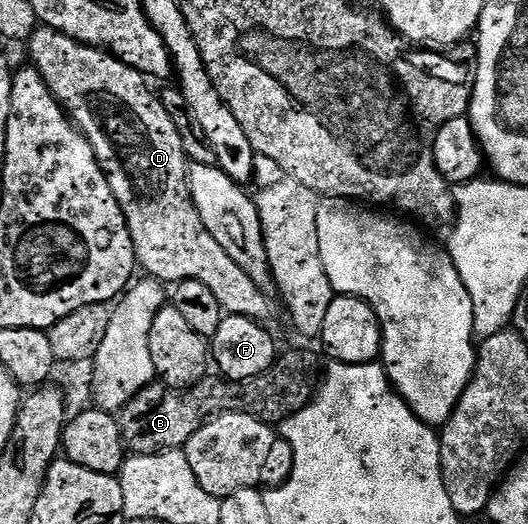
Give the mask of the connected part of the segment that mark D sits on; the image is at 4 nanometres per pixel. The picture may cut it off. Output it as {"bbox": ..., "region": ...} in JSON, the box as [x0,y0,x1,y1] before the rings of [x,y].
{"bbox":[28,27,274,323],"region":[[[39,27],[30,36],[28,48],[34,60],[31,61],[33,68],[38,70],[54,98],[62,104],[66,116],[86,136],[88,143],[92,143],[92,151],[130,224],[134,254],[141,272],[143,269],[146,272],[143,274],[163,283],[199,281],[212,290],[216,299],[220,299],[227,314],[247,317],[259,323],[269,322],[274,313],[270,306],[271,294],[256,287],[256,283],[236,267],[232,255],[228,255],[228,251],[208,235],[208,227],[204,227],[200,211],[196,211],[196,203],[190,194],[190,165],[184,143],[180,143],[180,131],[176,131],[172,115],[164,111],[161,96],[150,90],[151,82],[146,74],[126,65],[105,49],[85,45],[55,29]]]}

